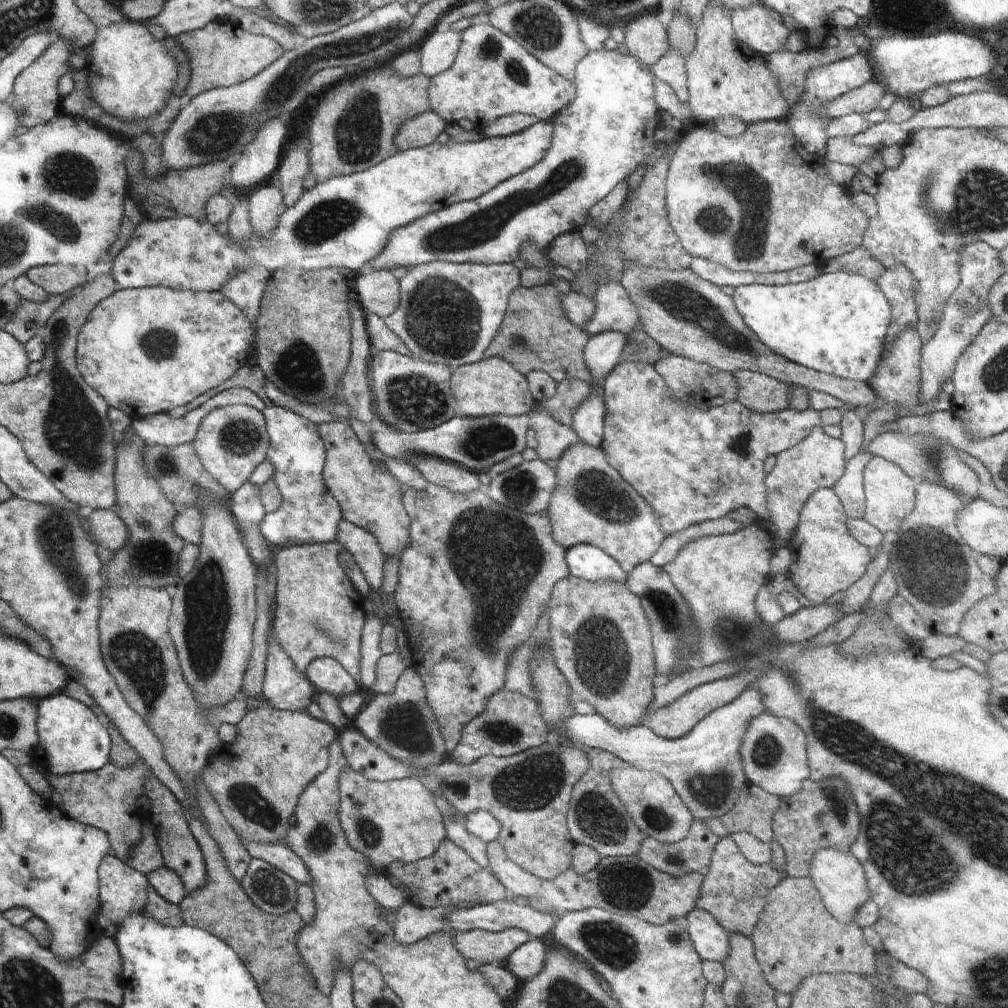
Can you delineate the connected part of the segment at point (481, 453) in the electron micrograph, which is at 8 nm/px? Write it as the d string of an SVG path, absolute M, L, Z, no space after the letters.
M526 415L520 416L482 416L480 418L454 417L439 426L424 431L403 433L402 429L386 432L372 432L372 446L383 456L382 465L401 484L415 490L426 488L427 481L415 470L406 456L408 454L428 454L442 460L454 462L476 474L487 472L490 466L522 453L526 448L526 434L531 428Z

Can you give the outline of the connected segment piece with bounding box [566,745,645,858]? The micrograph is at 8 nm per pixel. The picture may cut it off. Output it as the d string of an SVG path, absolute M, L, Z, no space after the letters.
M584 745L581 748L590 758L590 768L578 780L571 793L566 820L572 841L575 845L590 846L601 858L636 855L645 836L632 822L624 804L612 790L608 778L612 766L618 767L625 763L607 751Z

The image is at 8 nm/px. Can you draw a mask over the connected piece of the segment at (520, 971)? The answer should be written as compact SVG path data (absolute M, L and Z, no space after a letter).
M531 939L516 948L512 954L508 954L504 968L512 972L520 982L524 982L543 970L544 960L546 960L546 946L538 939Z

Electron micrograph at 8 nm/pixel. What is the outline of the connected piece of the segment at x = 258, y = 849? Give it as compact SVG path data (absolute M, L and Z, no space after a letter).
M242 842L244 848L252 858L266 860L272 866L288 874L296 883L312 886L312 876L306 868L306 864L300 860L300 856L283 843L278 844L256 844L256 842Z

